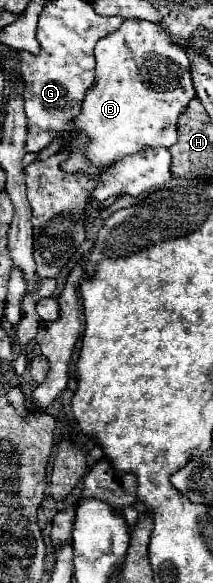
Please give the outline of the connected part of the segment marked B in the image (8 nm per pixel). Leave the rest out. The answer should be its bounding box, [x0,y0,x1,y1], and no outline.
[74,18,196,170]

